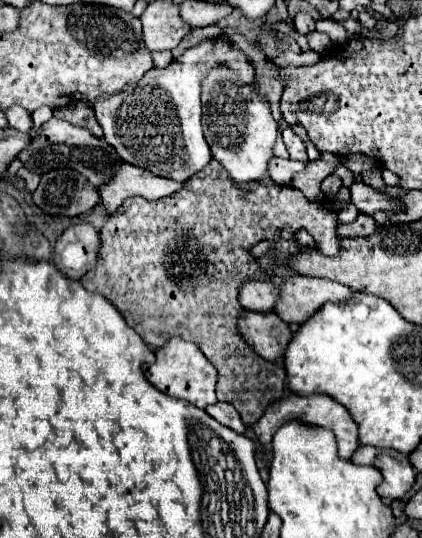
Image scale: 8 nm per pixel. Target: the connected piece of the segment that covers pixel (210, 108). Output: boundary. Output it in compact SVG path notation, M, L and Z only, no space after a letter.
M224 64L212 68L202 82L202 106L204 106L204 136L212 150L212 156L228 170L234 182L262 180L268 172L272 158L272 146L278 136L278 124L270 114L266 96L260 94L258 84L240 82L238 72Z

